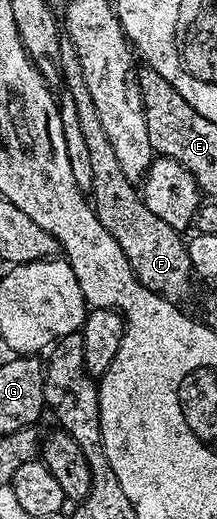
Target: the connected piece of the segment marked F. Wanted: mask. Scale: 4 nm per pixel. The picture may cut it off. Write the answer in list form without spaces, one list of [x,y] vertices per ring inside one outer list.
[[[68,36],[62,37],[59,52],[63,86],[75,100],[75,108],[79,111],[79,128],[83,131],[83,140],[87,144],[87,153],[91,159],[91,188],[88,191],[91,195],[91,208],[97,213],[99,224],[103,224],[103,228],[107,228],[107,232],[115,236],[119,248],[123,248],[123,256],[127,256],[133,275],[161,298],[180,303],[181,298],[188,296],[189,289],[192,288],[193,282],[195,283],[186,239],[179,236],[179,232],[171,228],[171,224],[163,224],[163,220],[159,220],[155,212],[145,207],[145,200],[141,197],[138,187],[124,176],[118,157],[111,148],[111,141],[103,132],[98,109],[88,91],[79,53]]]

